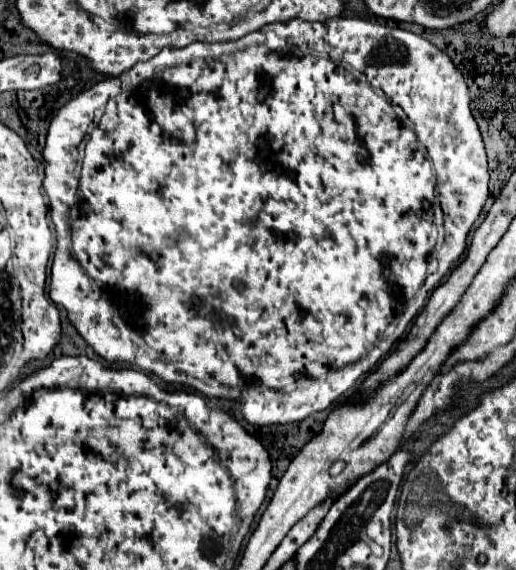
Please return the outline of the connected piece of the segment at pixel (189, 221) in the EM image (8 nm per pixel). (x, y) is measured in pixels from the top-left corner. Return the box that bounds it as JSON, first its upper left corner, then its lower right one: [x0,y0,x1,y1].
[43,18,489,426]

